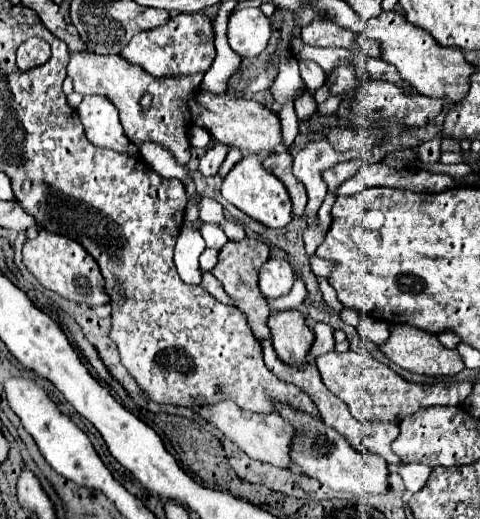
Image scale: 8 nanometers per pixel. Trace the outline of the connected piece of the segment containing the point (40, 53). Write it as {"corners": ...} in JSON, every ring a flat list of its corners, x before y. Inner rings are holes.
{"corners":[[29,38,17,50,17,66,21,72,25,72,25,70,31,70,35,66,45,64,49,56,51,56,51,48,45,40]]}

